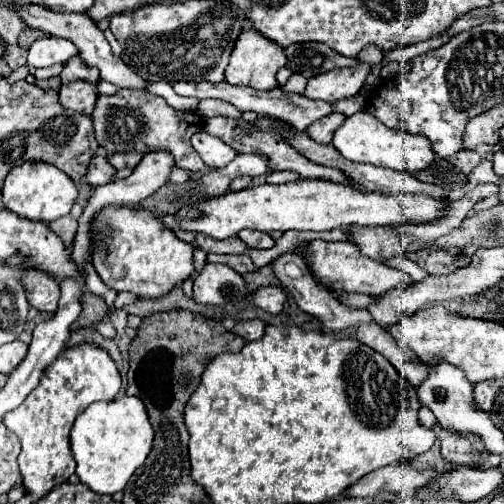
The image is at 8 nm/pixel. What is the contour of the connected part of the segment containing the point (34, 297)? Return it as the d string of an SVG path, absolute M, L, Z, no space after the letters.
M25 271L21 277L21 283L25 287L25 295L29 305L33 305L39 311L55 313L57 301L59 301L59 283L51 279L49 275L43 275L43 271Z

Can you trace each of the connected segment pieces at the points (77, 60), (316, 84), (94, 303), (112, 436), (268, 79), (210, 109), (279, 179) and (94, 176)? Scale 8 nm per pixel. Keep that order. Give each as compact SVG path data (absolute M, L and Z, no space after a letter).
M75 55L73 59L69 59L65 63L65 67L63 67L63 71L61 71L59 77L61 77L61 83L63 85L73 83L73 81L79 81L79 79L89 81L89 83L97 83L99 81L99 71L95 67L85 65L85 61L79 55Z
M359 63L355 69L339 69L339 71L327 71L323 75L311 77L307 81L307 87L303 91L309 99L321 99L321 101L339 101L349 99L361 91L361 85L367 79L367 73L371 71L369 65Z
M85 293L81 297L81 307L83 307L83 311L81 311L79 319L73 323L75 329L79 329L79 327L91 327L91 325L95 325L95 323L99 323L99 321L103 321L107 317L105 299L97 297L93 293Z
M139 397L97 401L87 407L71 431L71 453L77 463L75 475L97 493L113 495L123 491L127 479L141 467L153 445L153 429Z
M255 29L241 31L239 39L235 41L235 49L231 53L227 71L225 71L225 81L231 85L243 85L243 87L253 87L257 91L271 91L277 87L277 71L285 67L285 51L277 43L271 43L267 37L263 37Z
M203 99L203 101L199 101L197 113L201 117L224 116L231 119L240 119L242 115L242 112L239 109L235 109L233 105L229 105L225 101L217 101L217 99Z
M271 171L271 173L267 175L267 181L269 181L269 183L279 185L279 183L293 181L293 179L297 179L297 177L299 177L299 175L297 175L297 173L293 173L293 171Z
M95 155L95 159L91 159L91 167L87 175L81 181L89 185L105 185L113 181L115 173L117 173L115 167L111 167L103 155Z

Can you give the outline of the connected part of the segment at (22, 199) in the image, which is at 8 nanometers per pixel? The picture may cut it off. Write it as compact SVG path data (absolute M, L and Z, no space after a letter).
M23 163L9 171L5 183L3 183L3 203L9 211L15 215L29 219L29 221L43 221L51 223L57 217L63 217L71 211L73 203L77 199L77 187L71 183L63 171L57 167L51 167L47 163Z

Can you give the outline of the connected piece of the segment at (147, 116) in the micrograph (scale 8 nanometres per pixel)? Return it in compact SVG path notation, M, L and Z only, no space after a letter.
M119 89L117 95L105 97L101 95L95 111L93 111L93 125L95 125L95 139L101 147L111 151L169 151L175 157L177 167L185 171L201 171L203 161L199 159L199 153L191 147L191 135L193 125L185 121L187 111L177 111L167 105L163 97L157 95L139 95L139 91L127 91Z

